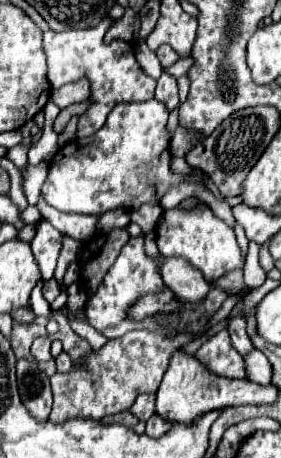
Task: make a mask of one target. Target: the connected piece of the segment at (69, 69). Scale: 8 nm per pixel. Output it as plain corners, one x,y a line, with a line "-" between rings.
106,16
96,28
90,30
66,30
66,32
44,32
44,52
48,58
48,80
52,86
62,86
66,82
78,82
86,78
90,82
90,108
80,116
78,122
77,138
86,138
96,134
106,122
106,116
118,102
140,102
154,98
157,81
146,76
136,62
134,44
126,40
112,40
104,44
102,38
108,28
114,24
110,16

